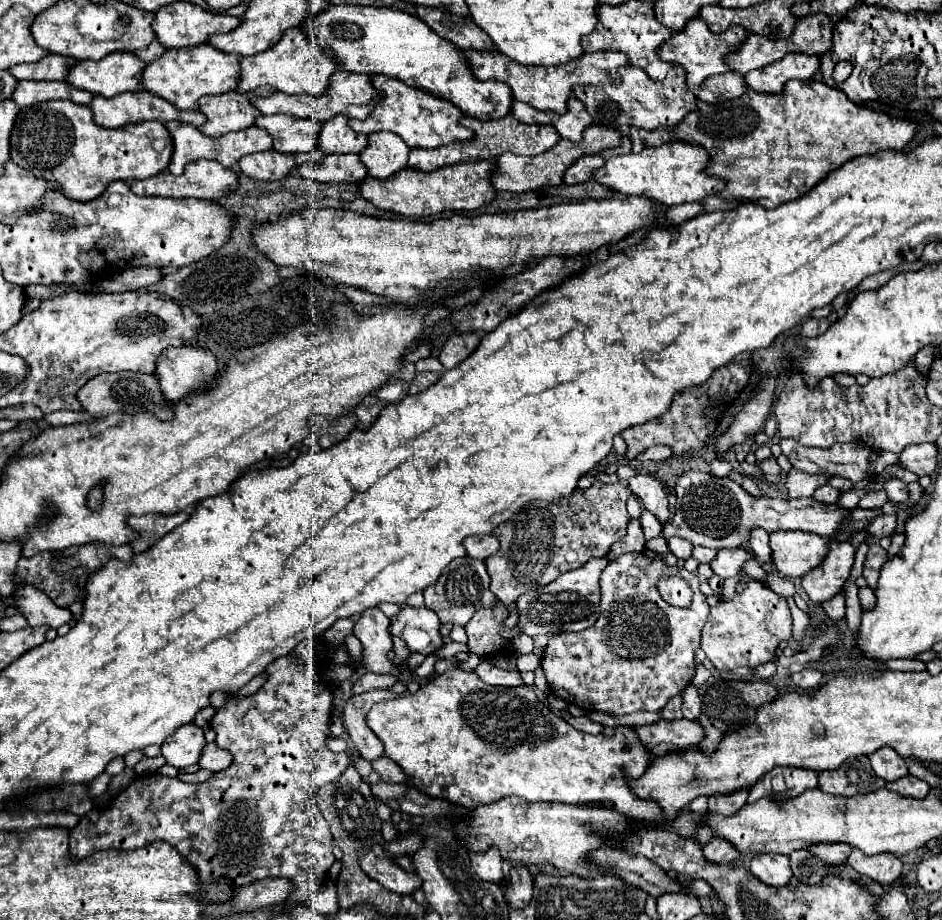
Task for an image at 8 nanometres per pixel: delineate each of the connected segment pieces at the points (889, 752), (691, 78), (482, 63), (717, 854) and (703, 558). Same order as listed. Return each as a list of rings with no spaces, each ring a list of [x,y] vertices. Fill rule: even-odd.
[[[881,747],[879,751],[871,753],[869,761],[871,761],[875,775],[885,781],[895,781],[909,773],[907,761],[903,757],[899,757],[899,753],[895,753],[891,747]]]
[[[695,17],[695,19],[687,21],[687,27],[683,31],[673,33],[671,39],[663,41],[657,49],[657,55],[659,55],[661,61],[683,65],[685,71],[687,71],[687,87],[695,89],[703,79],[729,71],[729,67],[723,65],[723,55],[739,47],[739,43],[743,41],[739,33],[745,33],[745,29],[743,27],[731,27],[731,29],[725,31],[725,39],[723,39],[723,35],[711,33],[701,17]]]
[[[465,51],[465,57],[469,61],[473,75],[479,81],[487,81],[487,79],[503,81],[511,87],[513,97],[517,101],[531,103],[539,111],[555,111],[555,113],[567,111],[567,99],[575,85],[597,85],[597,83],[605,83],[607,79],[619,81],[618,68],[627,65],[627,55],[619,51],[583,53],[581,59],[575,59],[575,63],[565,63],[561,67],[523,67],[507,59],[507,55],[499,51]]]
[[[713,837],[701,851],[703,851],[705,859],[715,865],[729,865],[731,861],[741,857],[739,851],[731,843],[727,843],[725,839],[717,839],[717,837]]]
[[[697,545],[697,547],[693,547],[693,553],[691,553],[691,555],[693,555],[693,559],[697,559],[699,563],[709,563],[709,561],[715,557],[715,553],[717,553],[715,549],[707,549],[707,547],[699,547],[699,545]]]

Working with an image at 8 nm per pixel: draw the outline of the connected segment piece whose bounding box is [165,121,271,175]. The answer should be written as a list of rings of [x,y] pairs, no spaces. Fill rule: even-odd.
[[[171,121],[171,123],[165,123],[165,127],[167,127],[167,131],[171,133],[171,139],[173,139],[173,155],[171,155],[171,161],[169,161],[169,167],[167,167],[167,171],[171,171],[173,175],[181,175],[183,167],[187,163],[195,161],[195,159],[213,159],[213,161],[219,161],[223,167],[233,167],[243,155],[271,149],[271,137],[267,135],[267,131],[263,131],[255,125],[247,127],[243,131],[235,131],[231,135],[223,135],[219,139],[211,139],[211,137],[203,135],[197,127],[189,125],[189,123]]]

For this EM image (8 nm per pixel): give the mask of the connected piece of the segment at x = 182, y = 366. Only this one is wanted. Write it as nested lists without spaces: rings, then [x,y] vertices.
[[[169,347],[159,355],[155,377],[169,401],[179,401],[191,391],[207,387],[217,375],[219,363],[209,349],[203,347]]]

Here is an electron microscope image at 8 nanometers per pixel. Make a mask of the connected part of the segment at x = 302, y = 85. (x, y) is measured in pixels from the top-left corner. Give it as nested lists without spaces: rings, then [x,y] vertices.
[[[291,27],[283,33],[283,37],[275,47],[269,47],[267,51],[251,57],[241,57],[241,79],[235,91],[245,93],[245,91],[253,91],[255,87],[269,85],[281,93],[319,97],[327,89],[329,77],[335,71],[337,65],[333,63],[333,59],[327,57],[301,27]]]

